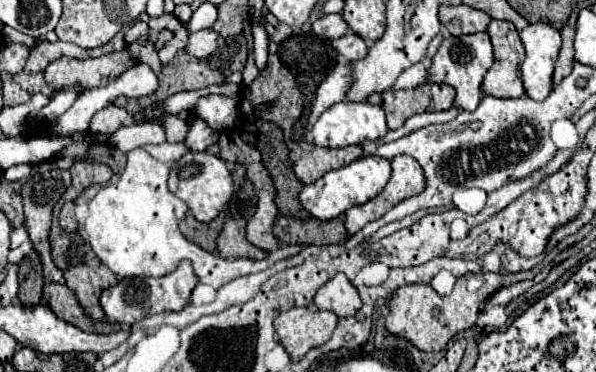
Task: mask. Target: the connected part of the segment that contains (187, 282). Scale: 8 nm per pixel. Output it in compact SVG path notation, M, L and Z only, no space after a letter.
M183 260L179 264L179 268L167 276L159 276L159 278L125 278L119 284L107 288L101 294L101 308L107 316L109 322L119 322L119 324L127 324L133 326L135 322L159 314L159 312L179 312L185 308L185 304L189 304L191 292L197 286L197 274L193 272L193 266L189 260Z

